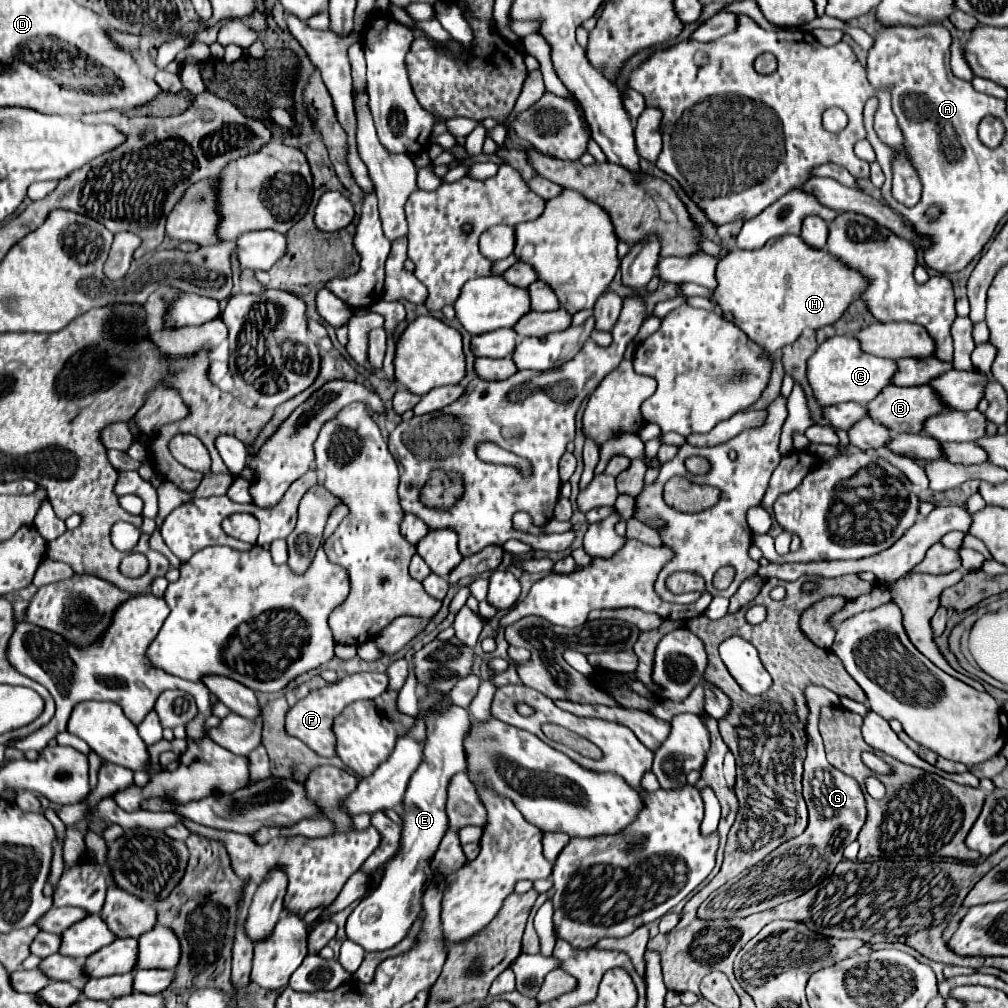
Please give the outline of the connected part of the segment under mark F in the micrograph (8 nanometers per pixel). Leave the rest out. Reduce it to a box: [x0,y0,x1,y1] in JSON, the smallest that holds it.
[286,672,388,758]

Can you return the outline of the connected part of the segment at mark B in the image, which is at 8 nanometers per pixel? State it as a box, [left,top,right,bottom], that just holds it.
[868,386,950,434]

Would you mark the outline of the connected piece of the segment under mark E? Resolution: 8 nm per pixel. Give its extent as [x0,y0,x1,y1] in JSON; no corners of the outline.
[346,688,470,952]

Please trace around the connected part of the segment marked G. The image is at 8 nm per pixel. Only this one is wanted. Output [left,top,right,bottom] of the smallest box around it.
[748,686,866,888]

